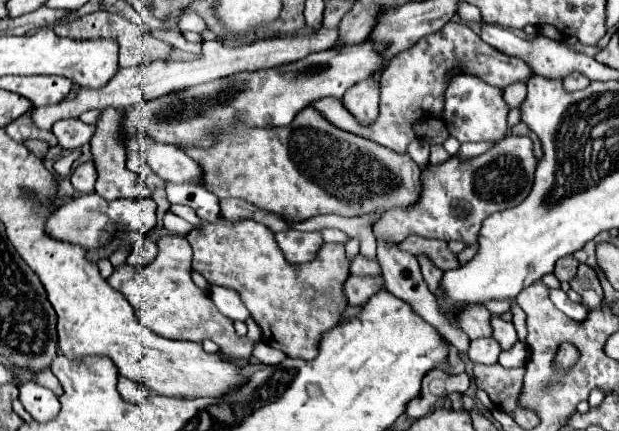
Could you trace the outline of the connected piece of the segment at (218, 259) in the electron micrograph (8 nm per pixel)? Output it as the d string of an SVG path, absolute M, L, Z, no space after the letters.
M220 217L218 223L202 223L202 227L192 229L186 239L194 249L192 267L200 271L210 285L224 285L224 287L230 285L240 293L250 315L260 325L264 343L276 349L282 349L288 357L300 357L300 359L312 361L318 355L316 347L318 347L320 335L332 329L340 321L342 311L348 307L342 293L342 285L350 275L350 261L346 259L344 245L326 243L314 261L304 265L292 265L292 263L286 263L280 247L274 241L274 233L270 229L264 229L260 223L256 225L256 221L232 223L232 221L226 221L224 217Z

